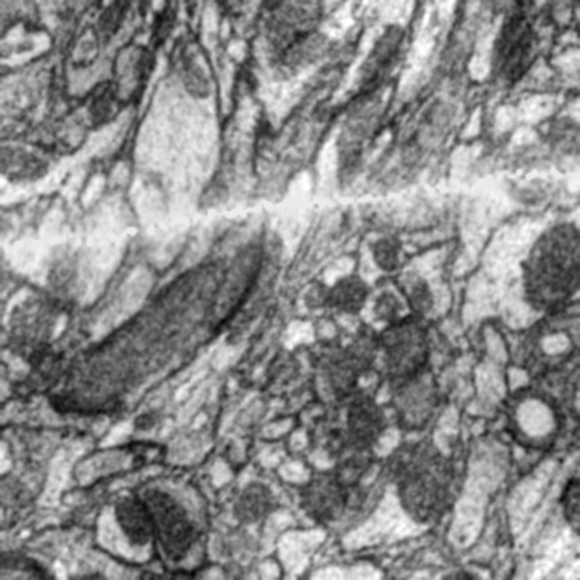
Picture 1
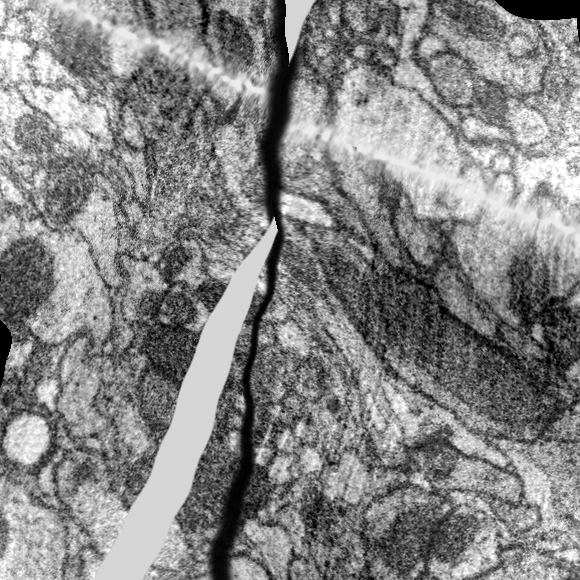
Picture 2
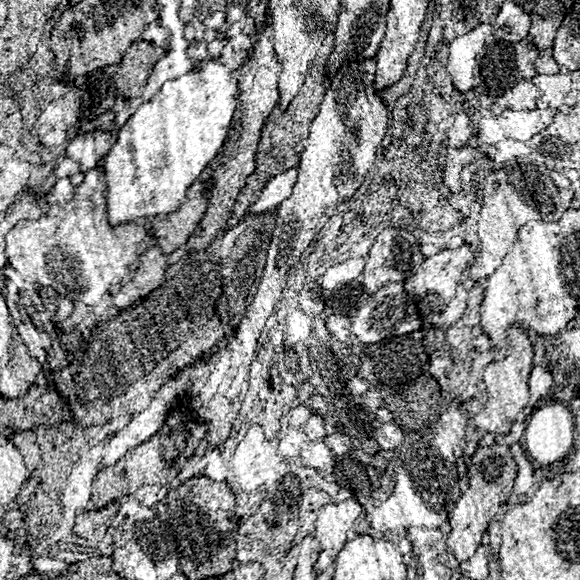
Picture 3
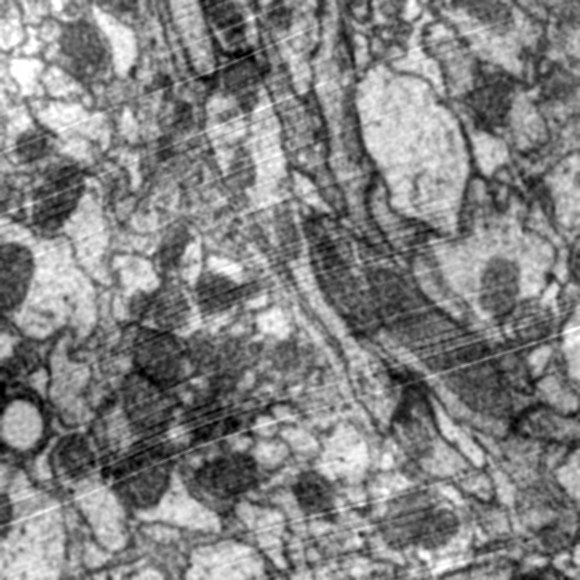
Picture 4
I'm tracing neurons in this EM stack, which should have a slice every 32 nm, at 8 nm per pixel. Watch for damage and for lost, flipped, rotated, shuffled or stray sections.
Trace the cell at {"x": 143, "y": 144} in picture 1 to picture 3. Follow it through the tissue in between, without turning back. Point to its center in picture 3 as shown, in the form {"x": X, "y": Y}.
{"x": 162, "y": 149}

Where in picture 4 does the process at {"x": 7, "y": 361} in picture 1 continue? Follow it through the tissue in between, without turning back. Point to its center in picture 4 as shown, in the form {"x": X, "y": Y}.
{"x": 536, "y": 364}

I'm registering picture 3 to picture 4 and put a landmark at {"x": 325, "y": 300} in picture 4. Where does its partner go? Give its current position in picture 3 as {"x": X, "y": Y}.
{"x": 260, "y": 300}

